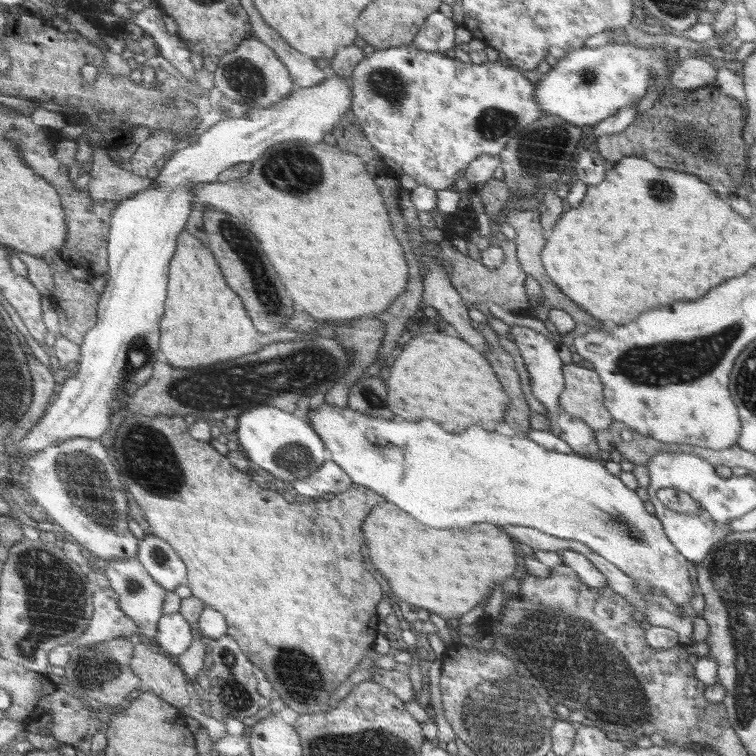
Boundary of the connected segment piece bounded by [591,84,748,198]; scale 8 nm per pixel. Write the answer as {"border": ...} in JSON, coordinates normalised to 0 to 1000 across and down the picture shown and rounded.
{"border":[[[944,112],[923,115],[921,119],[899,122],[888,114],[873,122],[864,140],[844,152],[823,175],[791,180],[782,190],[804,214],[815,217],[828,208],[844,206],[864,213],[870,222],[892,224],[899,228],[913,228],[938,243],[950,254],[950,259],[960,262],[980,249],[979,241],[987,230],[987,198],[989,190],[984,184],[984,146],[968,127],[955,123]]]}

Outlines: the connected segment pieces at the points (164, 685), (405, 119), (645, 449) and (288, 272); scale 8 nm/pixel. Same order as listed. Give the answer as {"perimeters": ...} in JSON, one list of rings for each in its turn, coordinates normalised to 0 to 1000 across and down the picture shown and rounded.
{"perimeters":[[[[193,848],[176,853],[171,882],[187,897],[188,910],[208,917],[233,937],[251,929],[254,906],[245,889]]],[[[545,58],[499,66],[491,74],[481,77],[479,82],[474,82],[468,93],[466,93],[463,110],[467,120],[467,138],[463,144],[470,151],[489,190],[505,208],[524,214],[532,222],[533,230],[540,230],[542,235],[548,235],[554,243],[567,246],[577,253],[593,250],[595,243],[602,243],[601,233],[606,228],[611,228],[622,214],[630,212],[634,206],[640,206],[640,204],[659,204],[659,201],[663,201],[672,193],[675,184],[688,177],[693,169],[698,168],[709,157],[714,157],[720,151],[705,126],[706,120],[709,120],[710,110],[702,108],[693,102],[684,89],[672,89],[669,86],[661,82],[661,79],[638,86],[624,82],[614,85],[614,82],[608,82],[603,75],[593,77],[587,70],[563,69],[545,61]]],[[[812,557],[802,569],[787,570],[787,578],[792,595],[817,595],[825,607],[840,615],[853,615],[862,602],[886,597],[878,583],[852,577],[820,557]]],[[[398,185],[378,187],[357,194],[344,210],[333,214],[333,225],[320,237],[304,241],[265,242],[255,249],[255,255],[263,267],[275,269],[283,275],[304,282],[328,298],[341,312],[340,316],[347,317],[347,328],[352,328],[352,339],[357,339],[357,344],[362,344],[362,354],[368,354],[368,365],[373,365],[373,376],[378,376],[378,381],[384,381],[389,399],[397,402],[407,415],[413,415],[415,421],[423,421],[423,423],[476,421],[484,415],[509,411],[529,389],[534,389],[537,373],[540,373],[540,348],[537,348],[534,332],[529,328],[524,311],[520,308],[508,263],[493,235],[487,230],[483,214],[475,206],[452,198],[446,192],[434,192],[427,185],[418,190]]]]}

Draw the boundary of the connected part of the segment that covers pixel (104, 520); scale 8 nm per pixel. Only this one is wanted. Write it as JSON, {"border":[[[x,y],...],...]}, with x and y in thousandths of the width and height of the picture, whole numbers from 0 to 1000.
{"border":[[[119,578],[91,579],[89,583],[54,595],[54,599],[44,601],[41,604],[36,606],[29,628],[24,632],[24,638],[26,644],[32,646],[32,652],[40,653],[42,661],[57,669],[70,685],[71,692],[81,694],[87,701],[89,706],[94,708],[102,718],[106,718],[108,724],[116,726],[120,735],[128,735],[130,739],[142,742],[180,737],[180,730],[183,730],[183,725],[180,725],[180,722],[183,722],[183,712],[169,701],[169,672],[167,672],[167,656],[164,656],[164,648],[161,648],[161,636],[159,630],[156,630],[156,624],[153,624],[153,619],[148,616],[148,611],[143,608],[140,593],[135,590],[132,581]]]}

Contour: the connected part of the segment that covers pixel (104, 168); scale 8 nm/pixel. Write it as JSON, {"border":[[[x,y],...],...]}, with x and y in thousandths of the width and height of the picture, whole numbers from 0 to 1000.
{"border":[[[128,196],[123,201],[116,250],[124,267],[163,266],[172,258],[205,245],[205,237],[185,234],[160,222],[142,201],[143,197],[138,196]]]}

